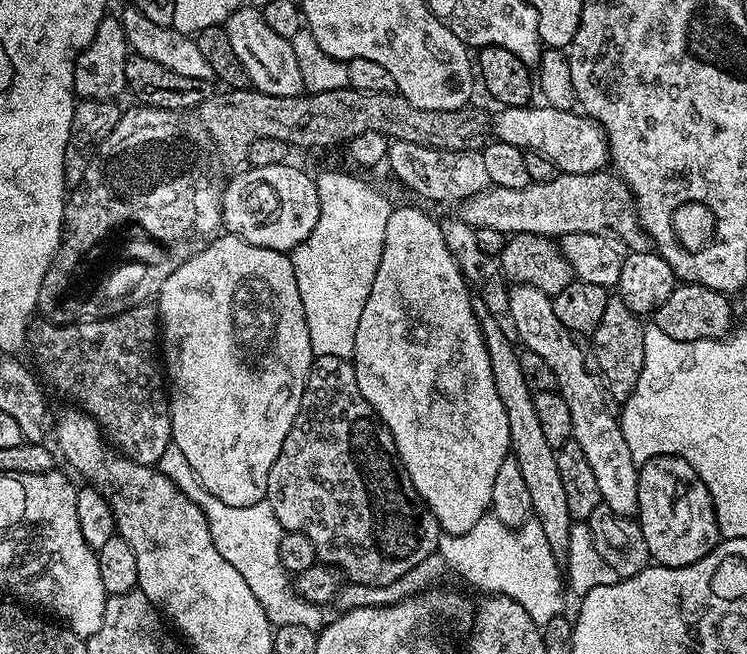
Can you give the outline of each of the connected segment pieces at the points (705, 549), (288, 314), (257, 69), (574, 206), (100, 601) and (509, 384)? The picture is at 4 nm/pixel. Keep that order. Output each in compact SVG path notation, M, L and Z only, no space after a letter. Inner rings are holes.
M649 456L638 471L638 523L642 538L646 538L649 557L657 565L681 568L710 554L722 537L712 499L694 466L680 456Z
M221 234L198 254L182 261L162 283L158 295L158 320L162 325L162 344L166 349L166 376L170 381L172 443L182 450L186 462L190 462L194 474L200 479L201 486L214 494L214 498L222 498L226 506L254 506L261 503L268 495L270 466L274 466L274 458L278 458L282 442L286 442L286 434L290 434L290 426L294 426L294 418L300 412L306 378L314 359L310 330L306 330L306 314L302 310L302 294L298 294L291 255L254 246L231 234Z
M259 7L240 8L230 13L226 27L230 46L234 46L234 54L238 54L238 62L242 62L248 83L255 91L265 92L270 97L299 96L305 91L302 70L298 70L298 58L294 58L291 39L274 34Z
M608 170L590 174L558 174L550 182L530 182L525 188L492 186L463 201L459 208L459 219L474 229L489 228L505 234L529 232L549 238L606 232L609 236L617 236L628 252L653 251L652 239L640 225L632 192L619 175Z
M42 512L42 518L38 518L38 520L44 524L44 546L46 546L46 550L52 550L52 552L50 552L50 556L44 556L46 572L42 574L40 584L34 586L32 594L24 599L23 603L33 609L41 608L41 610L36 609L41 613L53 612L57 616L53 617L57 621L63 622L76 636L85 638L93 636L98 630L98 626L102 626L102 614L106 599L102 578L98 574L96 552L86 542L86 538L82 538L82 530L78 526L78 514L72 516L72 512L48 512L46 516L48 518L44 518L44 512Z
M473 299L472 308L476 318L480 321L480 333L484 336L485 350L489 354L490 370L494 376L494 386L498 388L498 398L502 398L502 406L506 406L506 418L510 422L510 455L518 462L518 469L522 470L523 481L530 490L532 503L531 515L542 526L542 534L546 534L546 542L550 542L550 550L558 562L568 559L570 546L570 532L573 523L570 506L566 506L566 494L562 487L562 478L558 475L556 449L546 442L546 433L538 423L538 410L534 410L534 393L526 386L522 378L517 345L502 334L498 322L490 318L486 306L482 301Z

